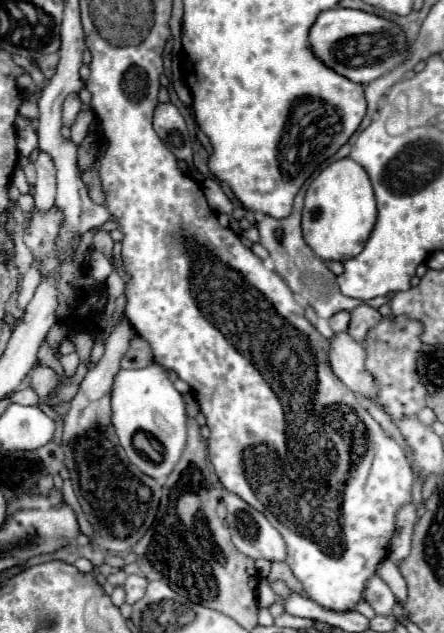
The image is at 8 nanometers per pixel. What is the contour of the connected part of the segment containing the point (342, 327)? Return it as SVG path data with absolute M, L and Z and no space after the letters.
M337 312L329 318L329 326L333 328L333 332L345 332L349 326L349 312Z

